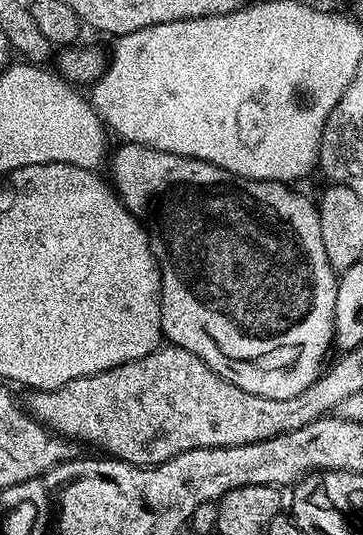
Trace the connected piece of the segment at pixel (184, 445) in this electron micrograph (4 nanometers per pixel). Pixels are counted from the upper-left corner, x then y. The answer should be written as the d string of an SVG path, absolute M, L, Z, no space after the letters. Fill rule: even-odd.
M161 346L142 358L102 370L98 374L80 376L61 388L49 392L32 390L29 393L27 411L33 420L43 422L49 433L93 444L104 451L101 453L137 466L164 464L178 454L195 448L233 448L239 444L269 440L272 436L293 432L295 428L301 428L325 415L323 406L313 402L310 396L271 400L250 394L218 375L205 360L179 346Z

